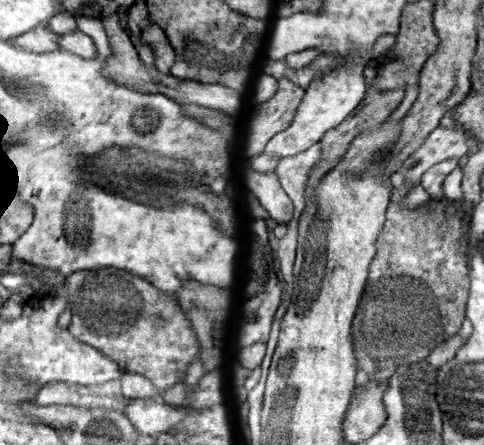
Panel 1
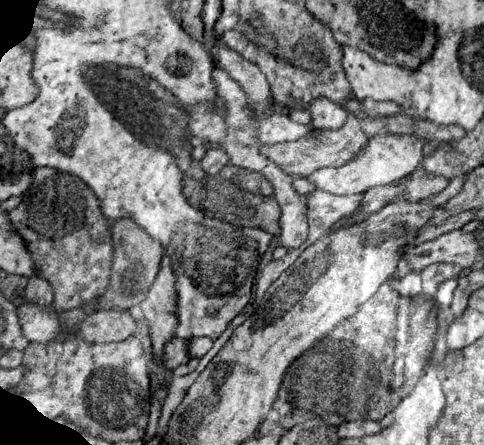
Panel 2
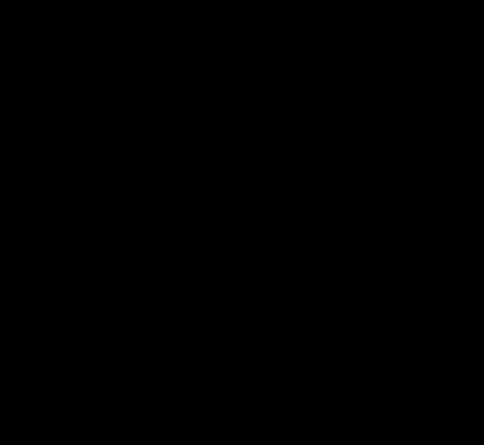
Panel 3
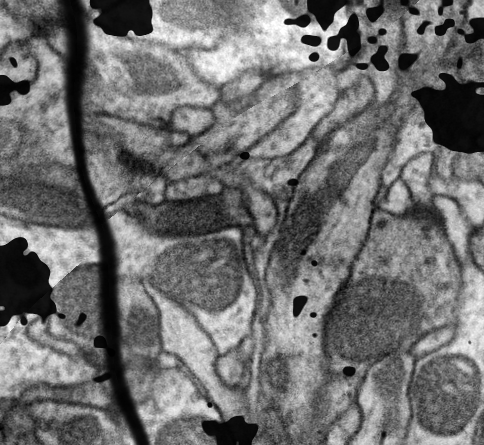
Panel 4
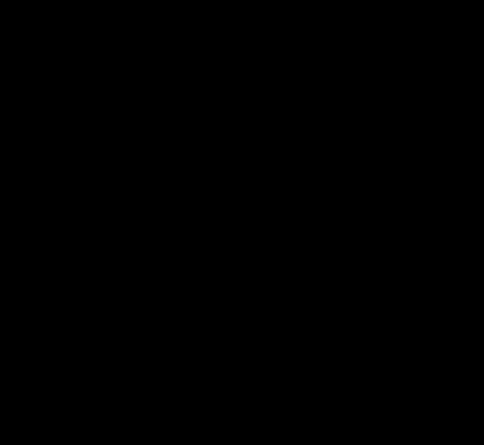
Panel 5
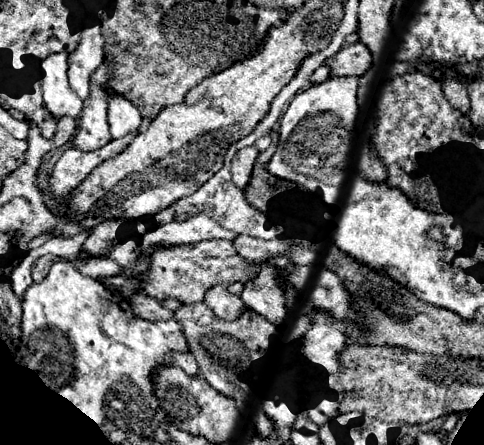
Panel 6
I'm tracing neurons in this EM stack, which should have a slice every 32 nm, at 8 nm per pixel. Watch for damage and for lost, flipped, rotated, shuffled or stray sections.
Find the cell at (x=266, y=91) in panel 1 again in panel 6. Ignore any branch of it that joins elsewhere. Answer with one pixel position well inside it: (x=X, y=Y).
(x=226, y=304)

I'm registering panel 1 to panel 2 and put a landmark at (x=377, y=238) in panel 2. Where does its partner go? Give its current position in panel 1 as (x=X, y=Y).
(x=358, y=172)

